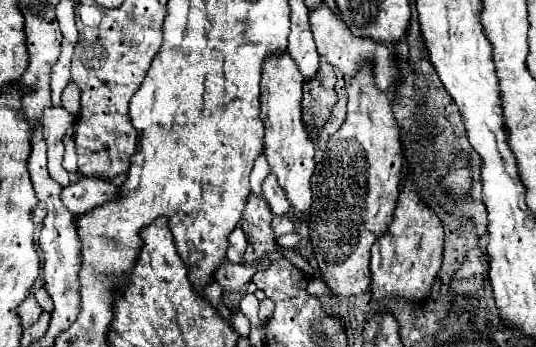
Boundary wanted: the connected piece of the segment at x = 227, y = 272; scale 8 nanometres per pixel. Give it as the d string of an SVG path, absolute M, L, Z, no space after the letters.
M267 258L255 266L247 264L233 264L225 260L225 264L217 270L215 282L225 290L225 292L241 292L245 282L251 280L251 276L259 270L266 270L272 264L271 259Z

